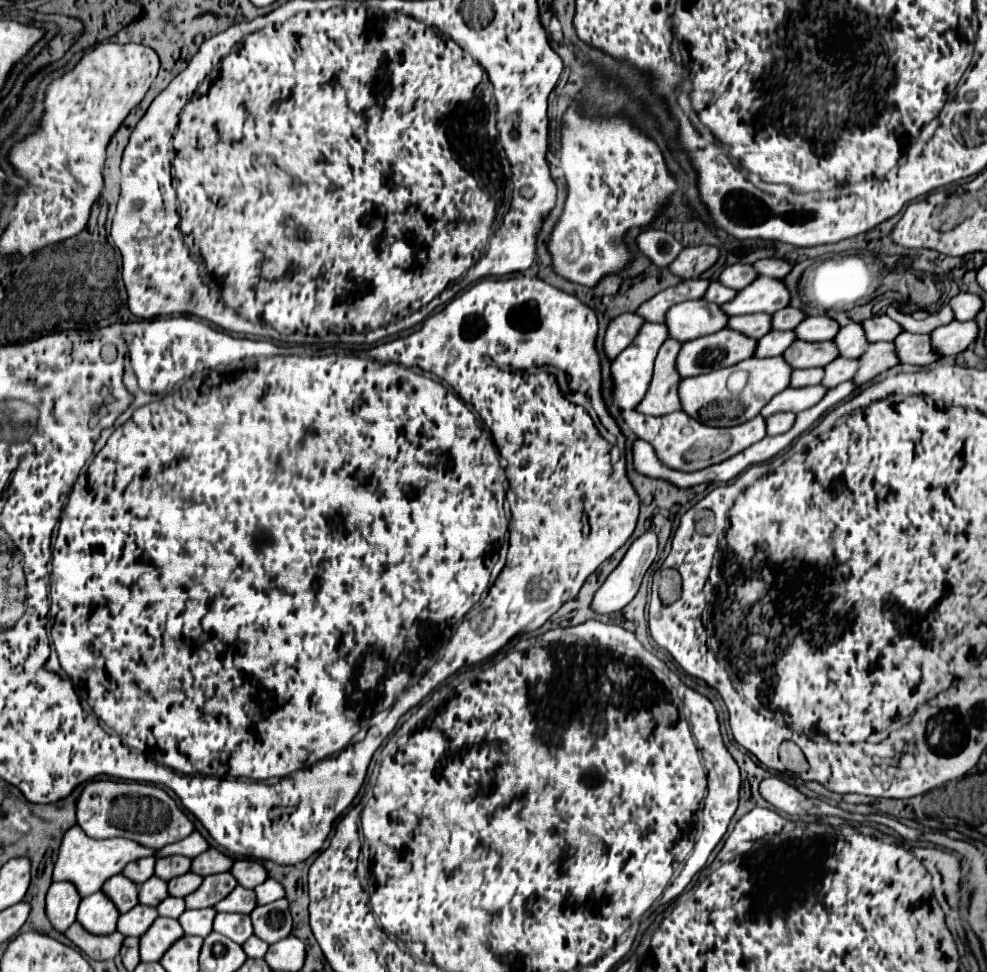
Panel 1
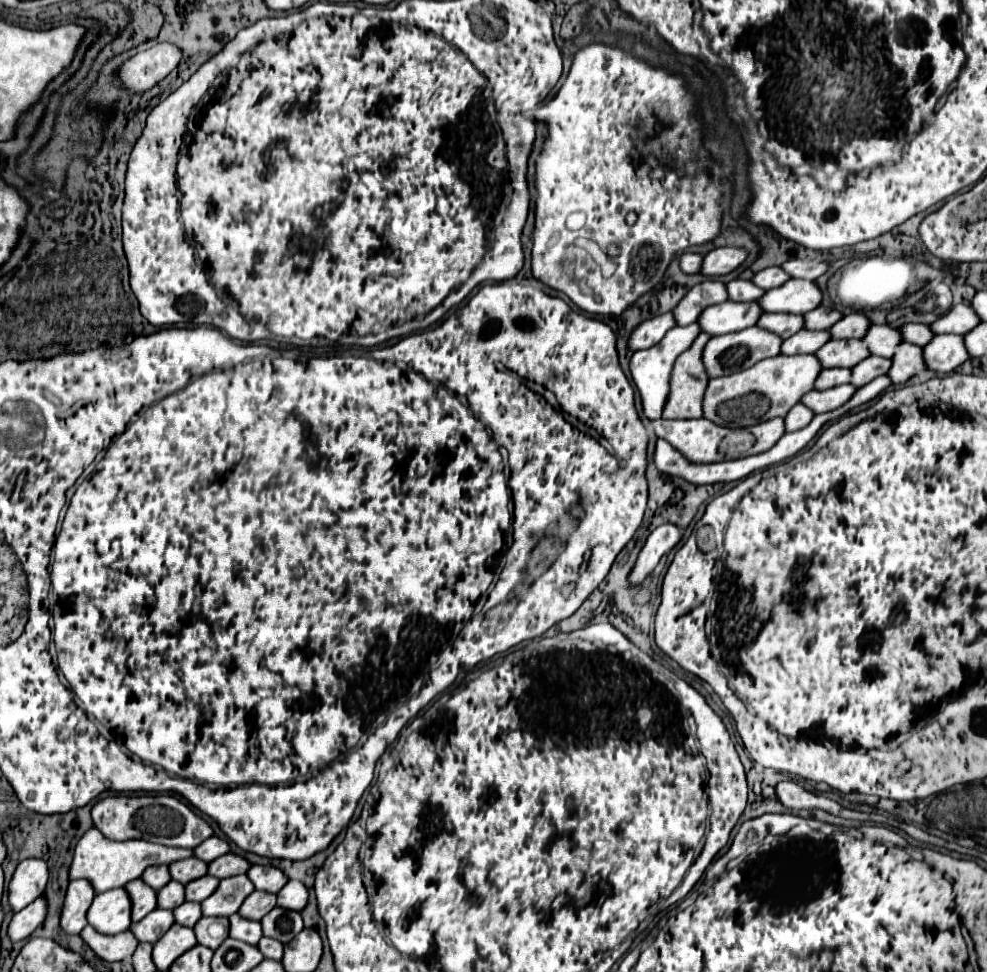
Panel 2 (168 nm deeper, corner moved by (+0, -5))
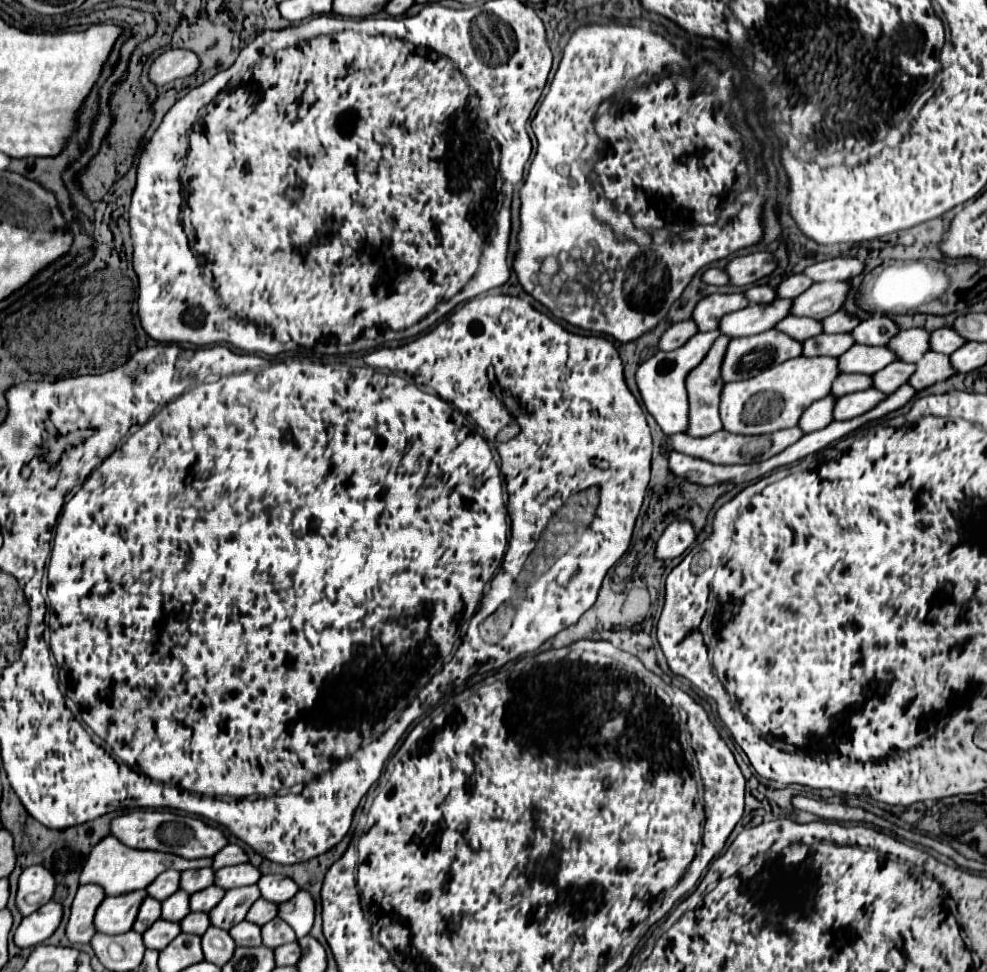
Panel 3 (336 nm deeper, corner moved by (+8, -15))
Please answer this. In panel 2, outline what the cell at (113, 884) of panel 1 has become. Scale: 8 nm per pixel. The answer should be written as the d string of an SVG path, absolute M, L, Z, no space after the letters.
M131 881L131 885L125 885L127 893L131 893L131 903L133 903L133 923L141 921L147 913L157 909L157 891L151 889L147 883Z

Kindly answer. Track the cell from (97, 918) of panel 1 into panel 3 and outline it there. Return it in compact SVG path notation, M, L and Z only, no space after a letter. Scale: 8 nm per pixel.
M131 891L127 895L105 897L95 913L95 931L103 935L127 933L135 921L139 903L147 897L145 891Z

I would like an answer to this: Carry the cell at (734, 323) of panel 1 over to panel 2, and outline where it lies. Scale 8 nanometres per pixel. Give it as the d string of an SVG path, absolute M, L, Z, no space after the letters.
M765 313L757 325L787 339L805 327L805 319L803 315L793 315L793 313Z

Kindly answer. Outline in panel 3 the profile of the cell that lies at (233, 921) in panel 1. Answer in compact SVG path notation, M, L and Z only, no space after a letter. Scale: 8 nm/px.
M241 921L235 927L229 929L229 935L233 937L237 947L259 947L261 945L261 929L255 923Z

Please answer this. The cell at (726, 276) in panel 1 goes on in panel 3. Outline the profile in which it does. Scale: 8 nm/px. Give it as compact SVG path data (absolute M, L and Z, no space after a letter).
M789 275L787 279L783 279L775 291L779 299L795 299L797 295L801 295L801 291L805 291L811 285L811 279L805 275Z

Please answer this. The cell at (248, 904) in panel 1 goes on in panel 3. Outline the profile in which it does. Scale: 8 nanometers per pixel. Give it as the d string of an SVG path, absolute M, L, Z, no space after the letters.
M257 899L257 901L251 905L251 909L249 909L249 913L247 913L245 919L261 927L261 925L269 923L275 915L277 915L277 905L275 905L275 903L271 903L271 901L267 901L267 899Z

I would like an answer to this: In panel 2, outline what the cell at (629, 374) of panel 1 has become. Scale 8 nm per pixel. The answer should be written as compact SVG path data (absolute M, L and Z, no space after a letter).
M697 323L687 325L687 327L675 327L667 333L667 337L663 337L663 341L659 345L645 349L645 351L635 351L635 355L631 359L631 375L633 375L633 381L639 389L639 395L643 399L643 411L649 419L661 419L663 407L665 407L669 391L671 391L673 365L675 365L677 357L693 345L693 341L697 339L699 333L701 333L701 327Z

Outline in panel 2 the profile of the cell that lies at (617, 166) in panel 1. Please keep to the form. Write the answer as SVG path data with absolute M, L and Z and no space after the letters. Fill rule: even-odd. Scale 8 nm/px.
M591 43L587 47L581 47L575 55L573 55L573 65L571 65L571 71L567 75L567 79L563 81L563 85L559 87L559 91L555 93L553 99L541 103L537 109L535 109L535 119L545 123L547 125L547 135L545 135L545 143L541 147L541 153L535 161L535 189L537 189L537 197L535 197L535 229L533 229L533 251L531 251L531 271L533 271L533 277L539 279L541 283L549 285L551 289L557 289L561 293L565 293L579 309L587 311L587 313L595 313L595 315L621 315L625 313L641 295L645 293L651 293L659 287L659 283L663 281L663 275L669 267L669 263L673 261L673 257L681 251L685 251L687 247L693 247L693 245L705 245L709 241L713 241L715 237L721 235L721 194L719 191L719 184L710 175L701 171L698 163L692 160L692 149L697 147L701 143L702 139L702 121L693 118L693 114L696 111L697 97L693 93L689 93L687 89L687 83L683 79L681 73L669 73L665 67L651 67L647 61L619 49L619 47L609 47L609 45L603 45L603 43ZM640 122L640 129L635 135L635 131L631 129L631 123ZM660 125L663 127L672 127L674 130L677 127L678 133L678 148L675 152L675 159L671 161L669 169L671 173L667 173L667 177L663 181L655 181L649 177L649 165L641 163L639 167L635 167L631 161L629 161L629 153L633 149L635 138L639 140L640 144L645 144L648 140L652 140L652 129L660 129ZM681 163L681 179L675 179L673 181L673 173L675 169L679 167ZM629 211L635 211L637 213L637 223L635 225L627 225L625 223L625 217ZM577 237L587 237L587 239L597 239L601 247L605 247L607 243L615 241L621 245L621 257L615 259L615 265L617 265L617 271L613 273L613 277L605 279L601 275L601 269L599 265L595 263L589 263L589 261L579 261L577 259L577 247L571 247L573 241Z

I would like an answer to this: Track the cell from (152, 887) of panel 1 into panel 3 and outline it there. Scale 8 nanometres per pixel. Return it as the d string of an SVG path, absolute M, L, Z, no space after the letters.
M175 891L175 895L167 897L161 903L163 911L161 911L161 919L167 921L181 921L187 913L189 913L189 895L185 891Z

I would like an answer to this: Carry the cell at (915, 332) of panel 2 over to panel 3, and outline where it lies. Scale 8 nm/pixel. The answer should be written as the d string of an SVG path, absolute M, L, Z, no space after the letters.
M935 329L929 333L929 347L931 351L937 351L937 353L953 353L955 349L959 349L961 345L965 343L963 337L959 337L953 329Z

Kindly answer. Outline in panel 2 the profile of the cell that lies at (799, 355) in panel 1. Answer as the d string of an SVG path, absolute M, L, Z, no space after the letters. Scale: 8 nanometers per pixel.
M833 339L815 355L823 361L823 367L855 367L867 359L871 351L861 339Z

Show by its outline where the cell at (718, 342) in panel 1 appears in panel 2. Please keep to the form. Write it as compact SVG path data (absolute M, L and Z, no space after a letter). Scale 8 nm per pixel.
M749 327L749 329L737 331L737 333L729 333L729 335L717 335L707 343L707 349L703 351L703 363L707 365L707 373L711 373L711 377L731 375L735 371L753 367L761 359L779 355L781 343L783 343L783 339L779 335L775 335L763 327Z

